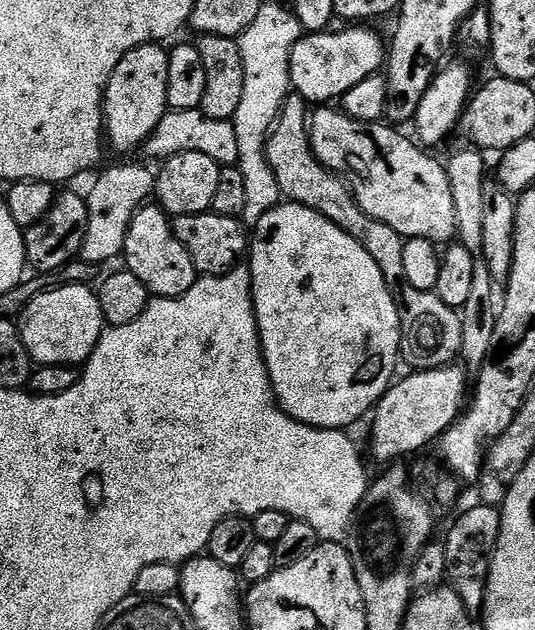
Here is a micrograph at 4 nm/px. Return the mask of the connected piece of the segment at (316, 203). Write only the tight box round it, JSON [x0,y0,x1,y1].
[267,93,462,371]

